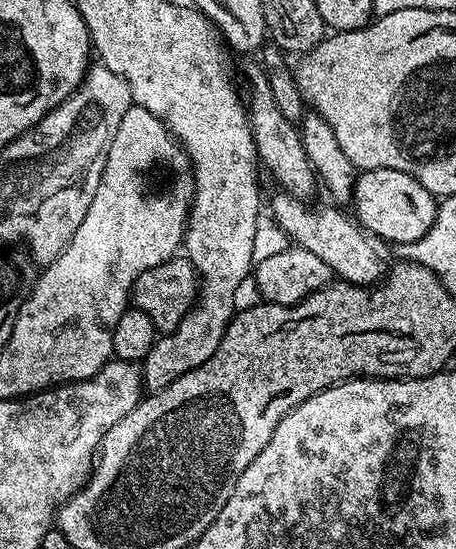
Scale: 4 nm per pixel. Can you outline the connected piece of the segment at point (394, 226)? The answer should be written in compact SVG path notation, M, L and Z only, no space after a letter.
M379 168L363 170L357 174L351 210L354 210L352 213L356 221L370 235L378 234L392 244L400 244L419 240L432 228L437 218L438 205L438 199L411 176L391 168Z

